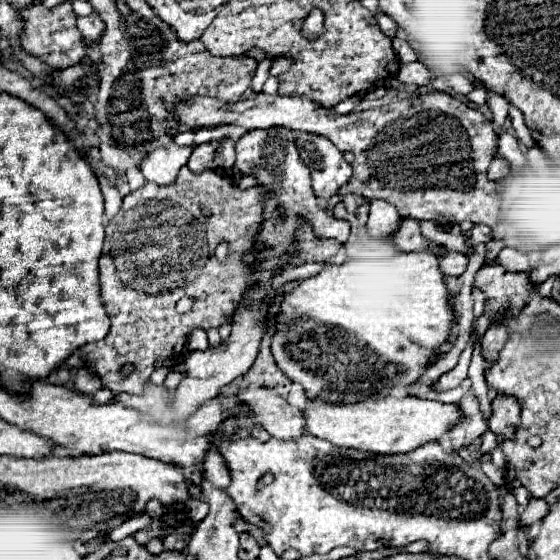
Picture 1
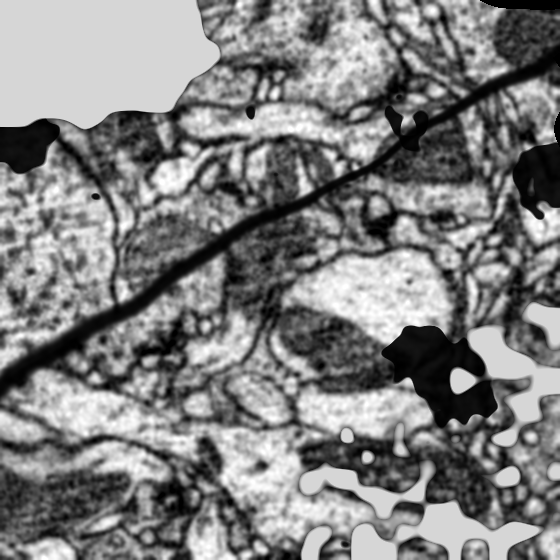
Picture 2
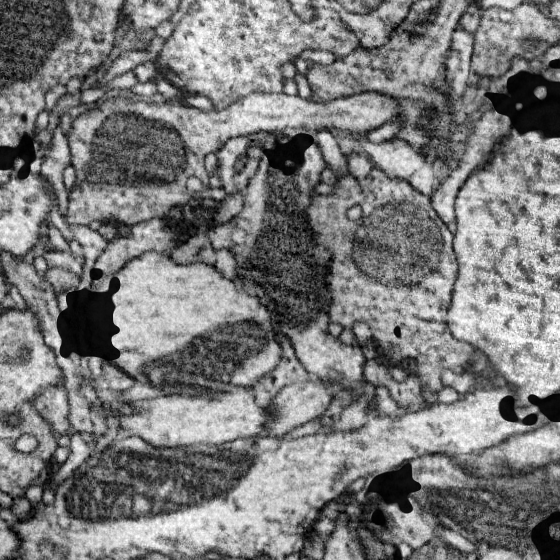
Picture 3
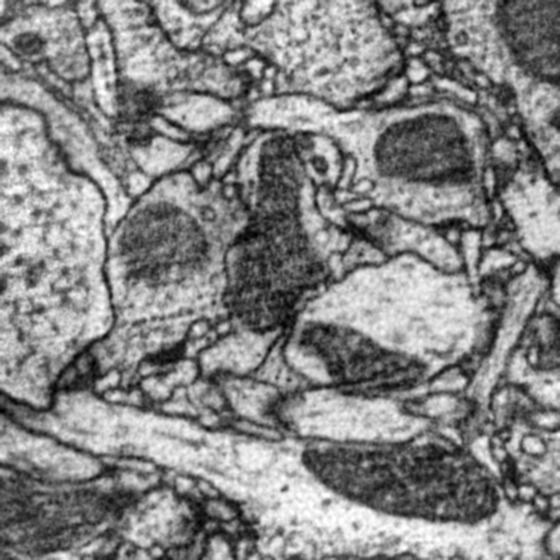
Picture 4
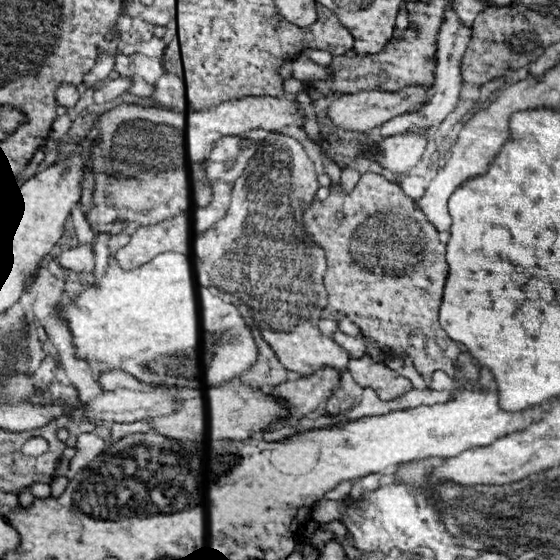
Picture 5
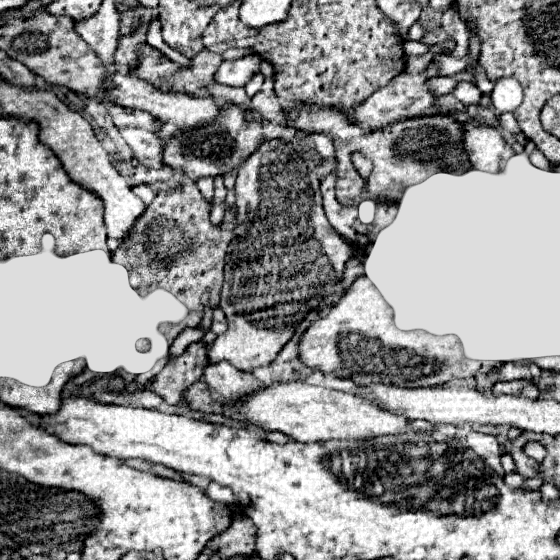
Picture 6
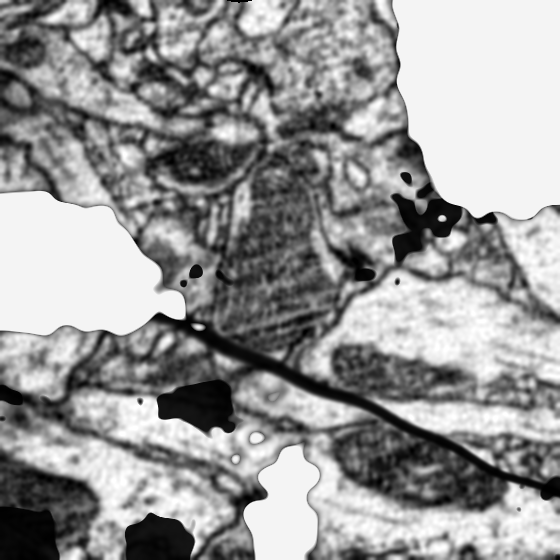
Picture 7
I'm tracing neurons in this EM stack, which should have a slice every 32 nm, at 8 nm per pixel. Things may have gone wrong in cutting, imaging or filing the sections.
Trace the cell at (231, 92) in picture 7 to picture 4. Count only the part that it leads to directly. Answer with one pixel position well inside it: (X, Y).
(254, 67)

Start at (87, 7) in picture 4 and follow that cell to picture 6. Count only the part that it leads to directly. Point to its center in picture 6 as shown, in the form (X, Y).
(82, 3)

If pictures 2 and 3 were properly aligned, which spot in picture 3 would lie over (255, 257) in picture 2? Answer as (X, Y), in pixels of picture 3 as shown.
(295, 270)

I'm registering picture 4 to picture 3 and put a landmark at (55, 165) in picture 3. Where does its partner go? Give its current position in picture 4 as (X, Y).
(504, 165)

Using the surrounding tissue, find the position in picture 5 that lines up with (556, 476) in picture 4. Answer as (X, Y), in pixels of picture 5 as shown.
(12, 476)

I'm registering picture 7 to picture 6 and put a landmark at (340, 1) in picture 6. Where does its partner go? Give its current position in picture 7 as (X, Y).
(337, 8)

